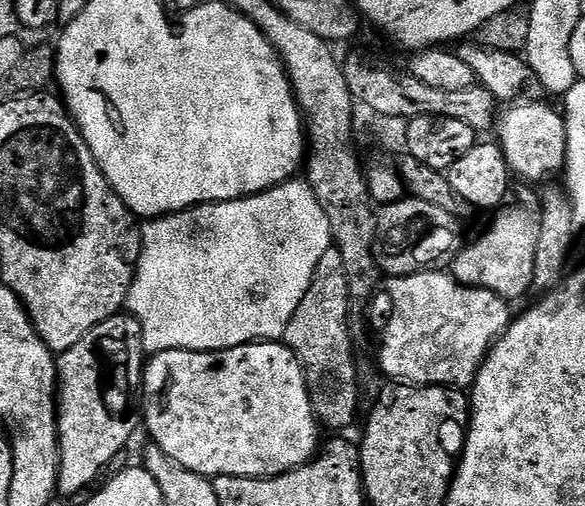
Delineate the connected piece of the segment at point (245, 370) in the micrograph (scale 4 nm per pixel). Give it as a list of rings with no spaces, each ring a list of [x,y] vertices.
[[[283,341],[251,342],[238,348],[229,350],[215,350],[214,352],[194,352],[193,350],[167,350],[161,354],[151,355],[143,363],[142,377],[138,387],[138,410],[144,413],[144,426],[152,437],[151,445],[161,450],[170,461],[177,466],[186,468],[195,474],[201,474],[203,478],[213,479],[222,476],[234,476],[235,478],[277,478],[279,474],[290,472],[299,466],[305,466],[311,462],[318,453],[321,445],[321,427],[318,425],[318,414],[312,411],[312,398],[308,395],[308,382],[304,379],[305,367],[294,356],[291,349],[284,345]]]

